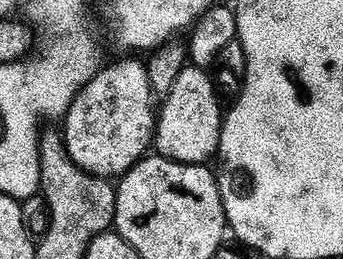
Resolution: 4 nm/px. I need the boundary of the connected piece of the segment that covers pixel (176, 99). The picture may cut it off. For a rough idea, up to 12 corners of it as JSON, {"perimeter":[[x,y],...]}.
{"perimeter":[[186,67],[163,98],[159,156],[217,156],[222,109],[203,69]]}

